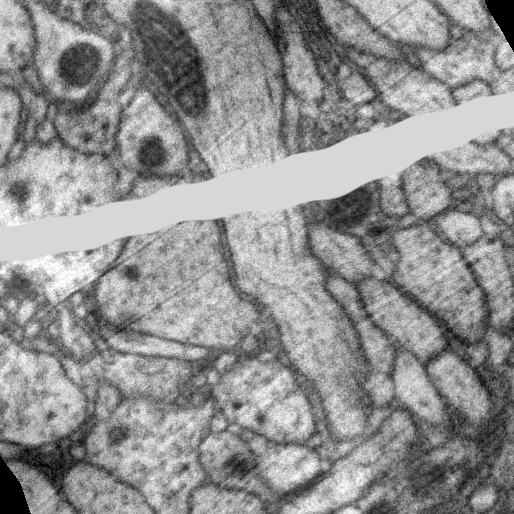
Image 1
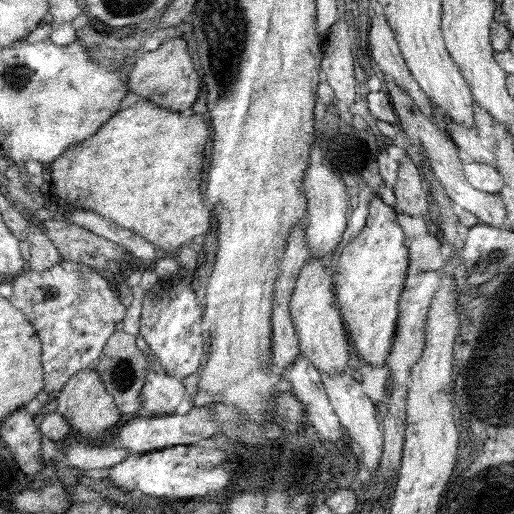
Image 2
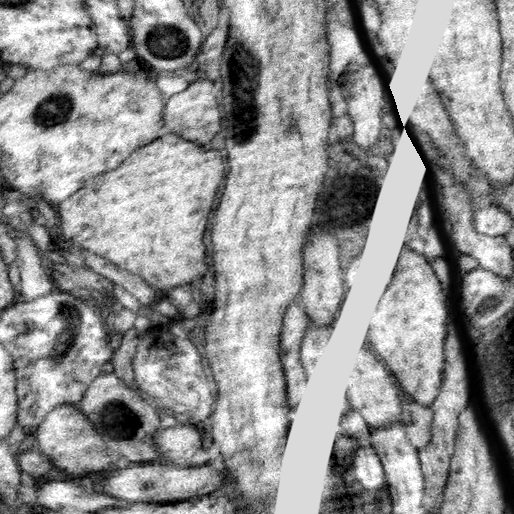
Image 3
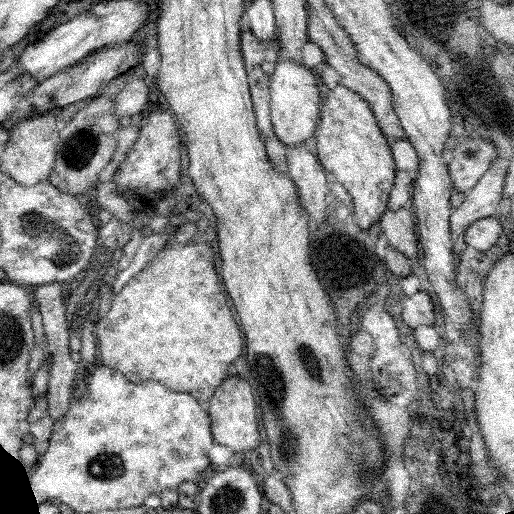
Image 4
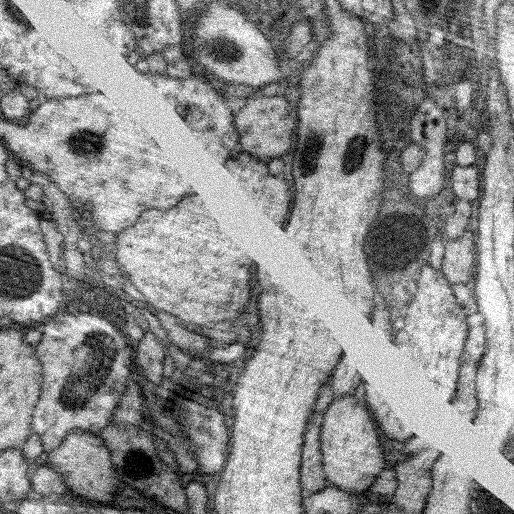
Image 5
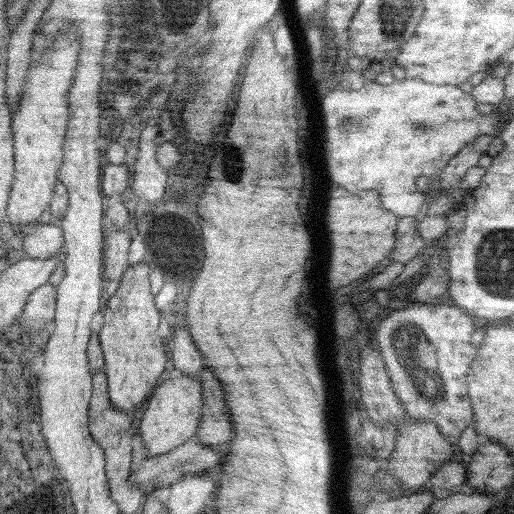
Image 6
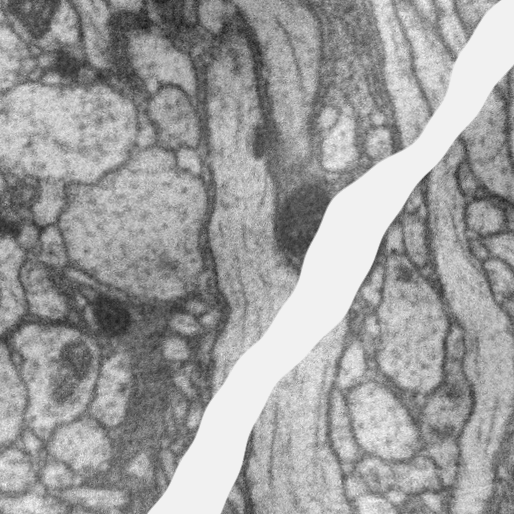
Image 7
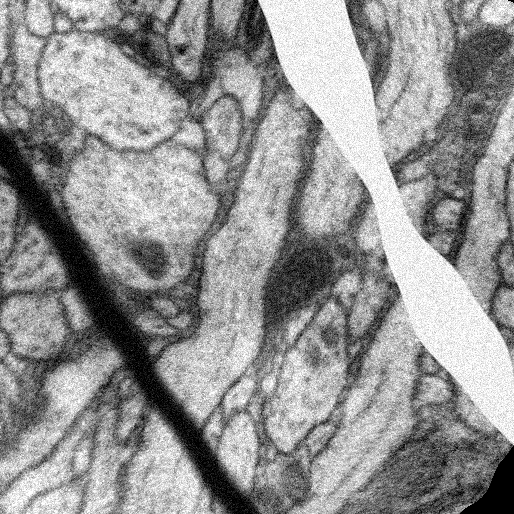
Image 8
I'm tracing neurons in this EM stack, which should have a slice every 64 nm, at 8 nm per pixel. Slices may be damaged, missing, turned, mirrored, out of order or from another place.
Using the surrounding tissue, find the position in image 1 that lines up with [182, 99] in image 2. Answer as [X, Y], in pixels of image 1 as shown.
[176, 155]

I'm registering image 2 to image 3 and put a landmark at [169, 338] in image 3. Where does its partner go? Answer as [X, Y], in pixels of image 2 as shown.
[175, 294]

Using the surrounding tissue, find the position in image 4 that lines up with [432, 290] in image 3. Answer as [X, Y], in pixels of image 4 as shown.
[382, 177]

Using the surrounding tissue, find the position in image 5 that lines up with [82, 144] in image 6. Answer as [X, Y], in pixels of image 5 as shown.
[500, 144]

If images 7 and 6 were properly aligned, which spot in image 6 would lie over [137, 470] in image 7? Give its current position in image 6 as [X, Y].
[366, 487]

